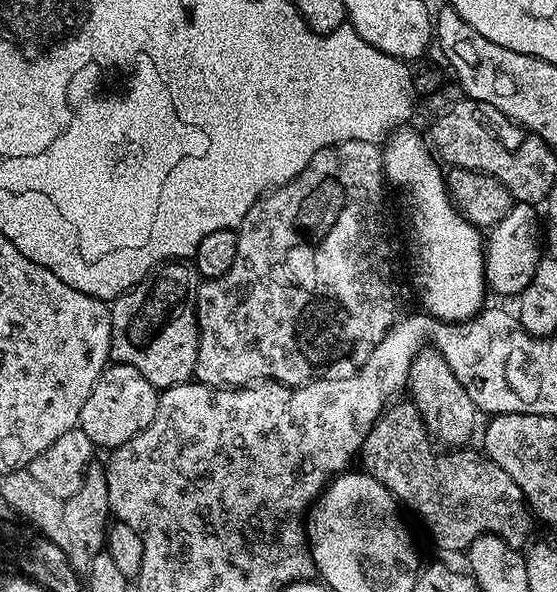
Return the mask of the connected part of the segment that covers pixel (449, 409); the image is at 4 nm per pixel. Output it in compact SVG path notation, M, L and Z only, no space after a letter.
M424 347L416 354L416 358L412 360L412 370L408 372L408 385L410 386L410 393L412 389L410 400L420 414L423 428L425 430L429 429L444 445L460 445L456 447L467 446L464 444L471 439L472 432L476 429L478 410L476 404L470 399L470 395L466 395L466 389L462 387L462 383L458 383L458 379L454 379L452 366L446 363L444 357L436 352L435 348Z

